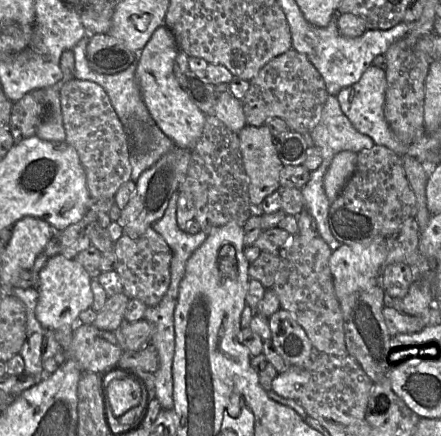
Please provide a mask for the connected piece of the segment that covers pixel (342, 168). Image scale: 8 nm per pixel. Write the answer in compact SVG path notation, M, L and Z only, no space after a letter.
M342 151L337 153L329 165L323 180L324 191L329 202L334 201L355 172L357 153Z

